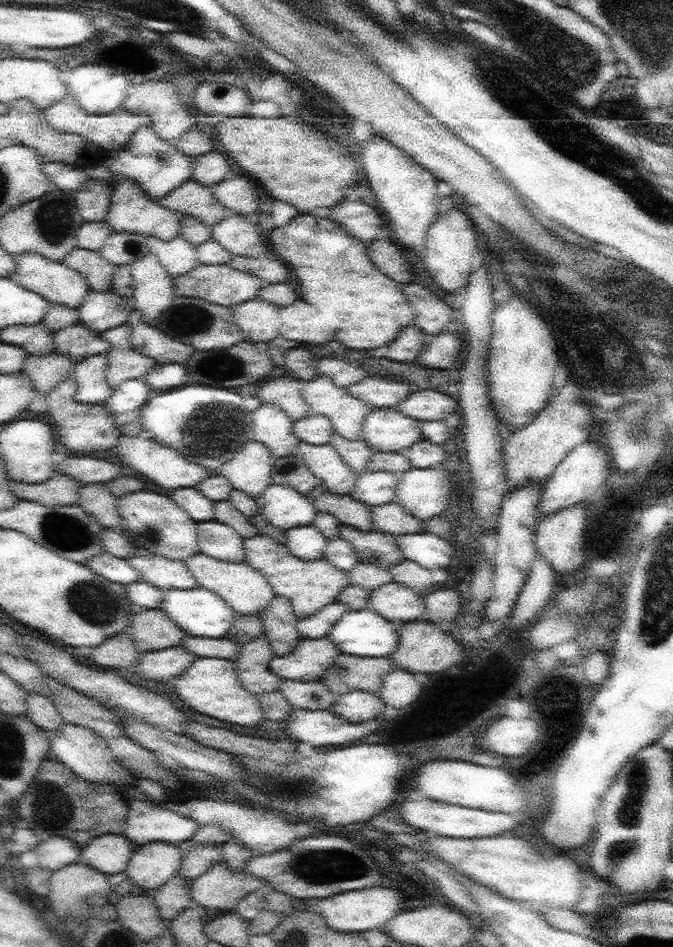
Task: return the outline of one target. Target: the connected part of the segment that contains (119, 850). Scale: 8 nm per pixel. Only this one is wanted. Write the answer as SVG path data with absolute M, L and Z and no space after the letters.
M103 834L93 838L77 858L77 864L89 864L103 874L123 874L135 852L135 844L123 834Z

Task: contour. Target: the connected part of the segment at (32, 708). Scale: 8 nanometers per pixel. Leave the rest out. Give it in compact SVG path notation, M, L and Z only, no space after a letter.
M35 690L27 692L27 716L47 734L61 728L63 724L55 702L51 702L43 692L35 692Z

